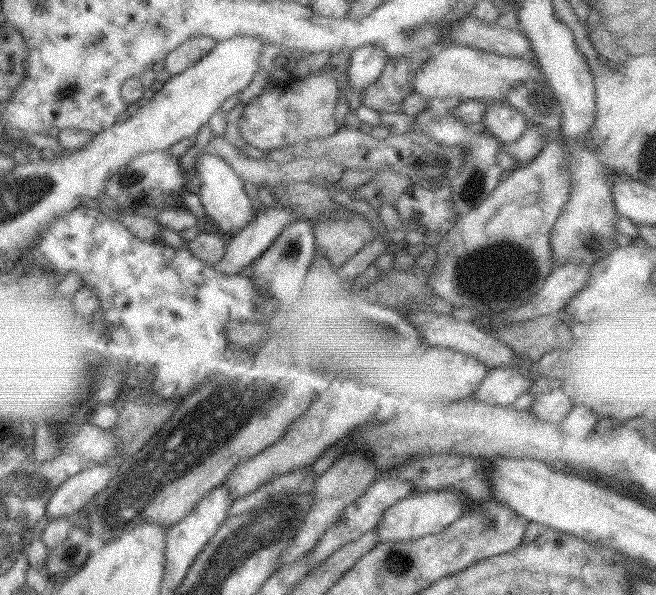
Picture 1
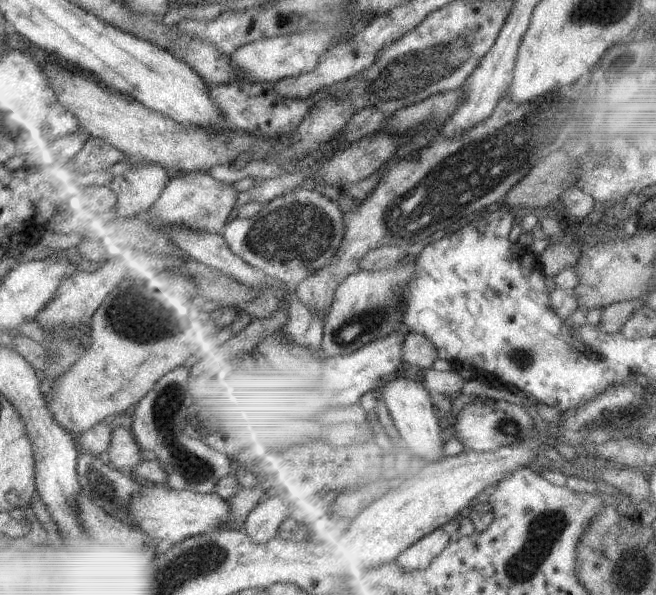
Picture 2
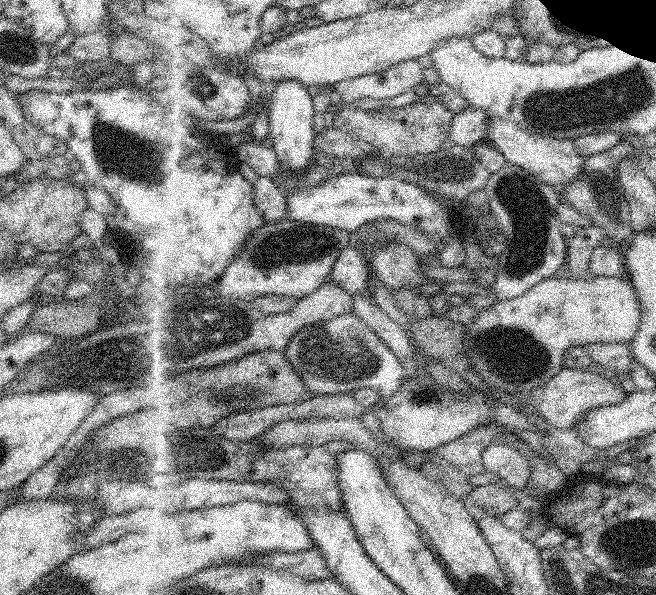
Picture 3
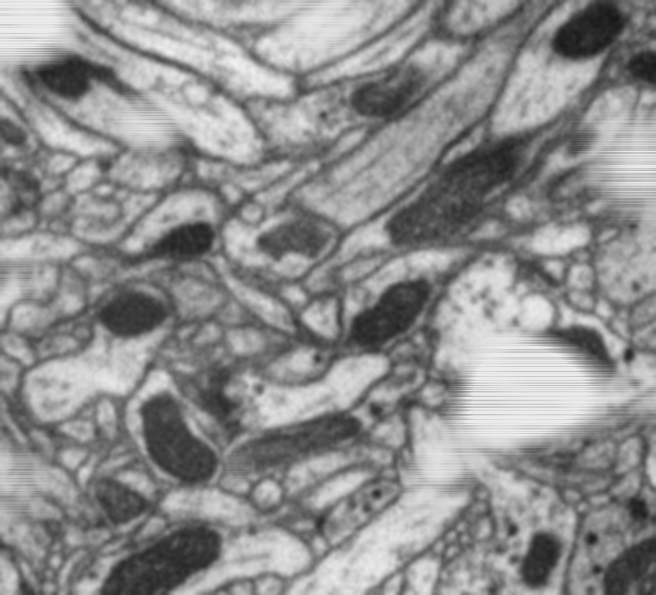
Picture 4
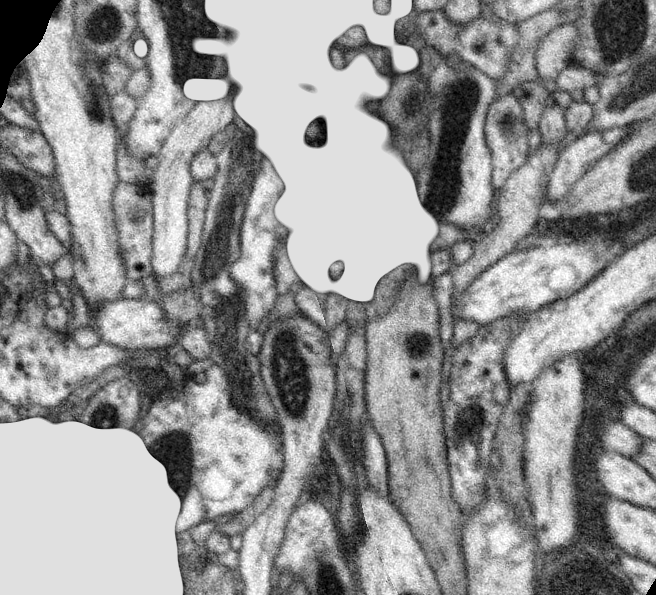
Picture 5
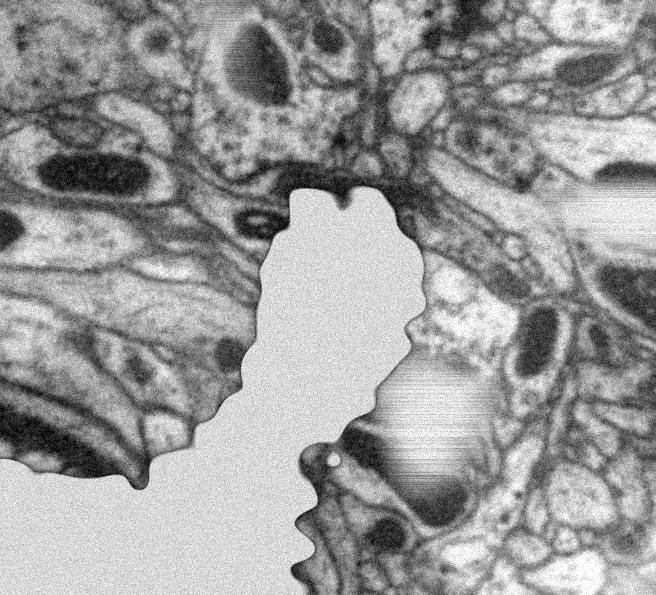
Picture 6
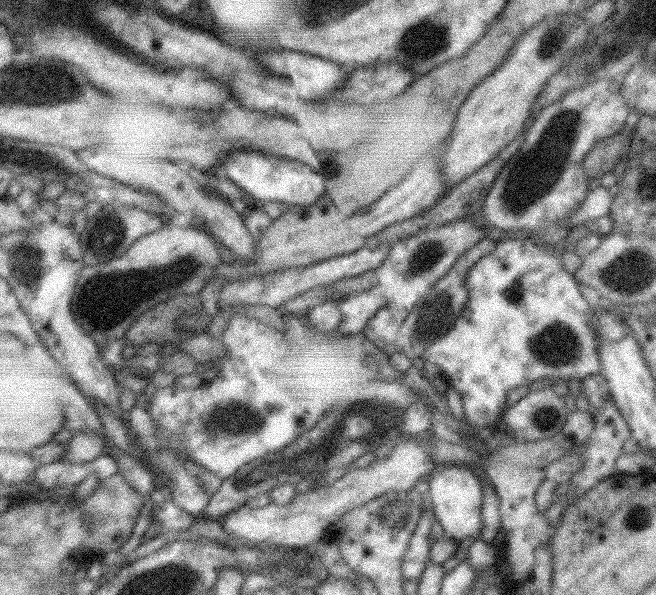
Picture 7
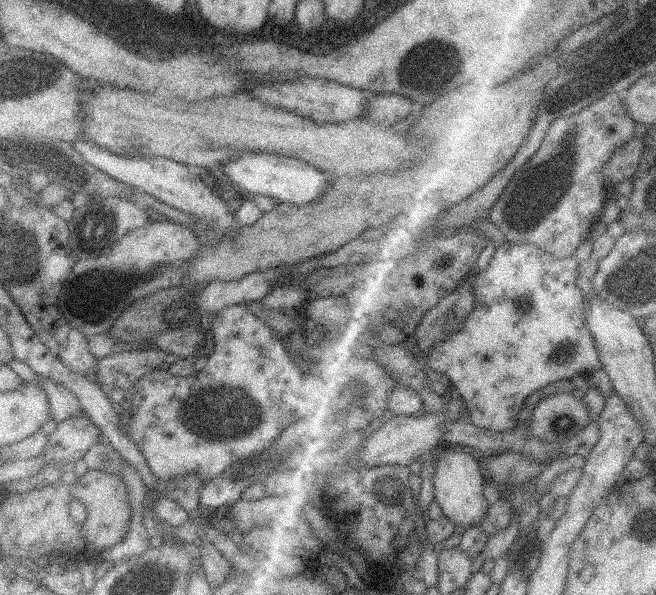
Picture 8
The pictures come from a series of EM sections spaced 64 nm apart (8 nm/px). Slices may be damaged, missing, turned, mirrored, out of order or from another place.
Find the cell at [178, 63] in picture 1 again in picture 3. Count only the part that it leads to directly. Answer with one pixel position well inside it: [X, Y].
[353, 0]

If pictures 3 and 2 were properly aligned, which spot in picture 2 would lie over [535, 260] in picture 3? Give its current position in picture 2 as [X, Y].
[156, 414]

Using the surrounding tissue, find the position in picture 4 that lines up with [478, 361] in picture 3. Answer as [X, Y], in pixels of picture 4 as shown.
[163, 291]

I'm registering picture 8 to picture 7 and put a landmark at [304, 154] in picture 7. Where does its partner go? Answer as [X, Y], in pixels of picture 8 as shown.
[294, 146]

